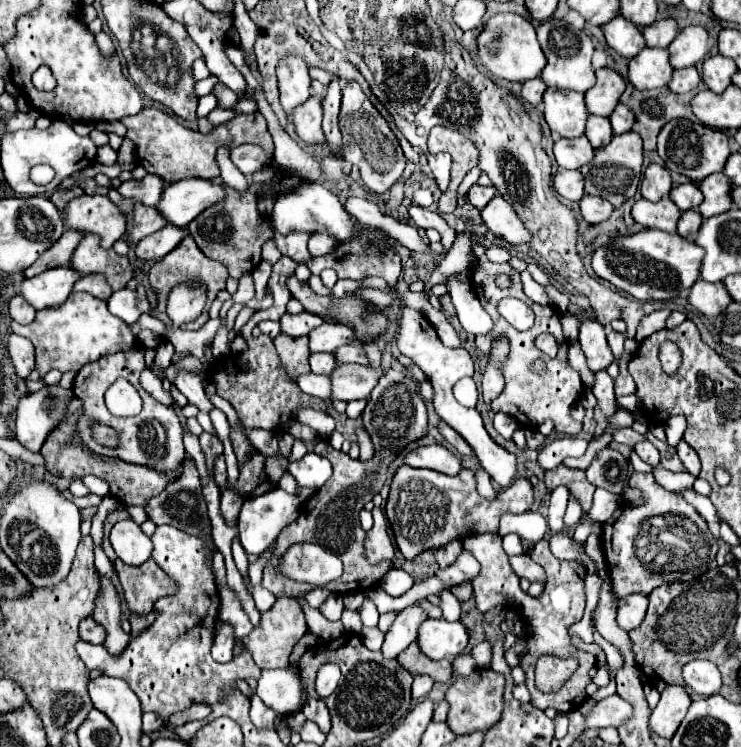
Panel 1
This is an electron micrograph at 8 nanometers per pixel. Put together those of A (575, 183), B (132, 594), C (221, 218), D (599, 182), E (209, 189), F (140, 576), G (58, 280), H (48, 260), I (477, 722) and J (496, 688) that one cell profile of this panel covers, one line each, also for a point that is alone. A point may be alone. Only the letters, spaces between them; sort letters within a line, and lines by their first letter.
A
B F
C
D
E
G
H
I J

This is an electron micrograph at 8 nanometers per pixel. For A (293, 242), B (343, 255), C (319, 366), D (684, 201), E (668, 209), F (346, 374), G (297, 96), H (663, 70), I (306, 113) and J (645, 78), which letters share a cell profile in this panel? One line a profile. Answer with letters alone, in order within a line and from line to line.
A
B
C
D
E
F
G
H J
I

